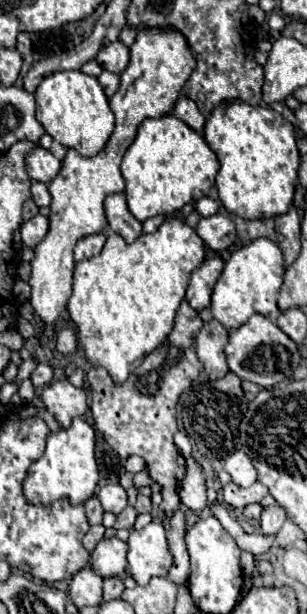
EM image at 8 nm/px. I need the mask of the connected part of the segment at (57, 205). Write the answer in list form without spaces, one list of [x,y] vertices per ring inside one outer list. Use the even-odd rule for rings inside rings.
[[[140,29],[138,35],[136,35],[136,41],[134,45],[130,47],[130,63],[128,67],[122,71],[120,75],[120,87],[118,91],[112,95],[110,99],[110,109],[116,117],[116,129],[112,133],[112,137],[108,139],[106,147],[94,155],[94,157],[82,157],[78,151],[74,149],[68,149],[64,161],[62,161],[62,169],[60,173],[50,181],[48,185],[48,191],[52,195],[52,203],[50,203],[50,215],[48,215],[48,221],[50,221],[50,229],[48,229],[48,235],[44,237],[42,243],[38,243],[38,247],[34,249],[34,257],[30,261],[32,265],[32,273],[30,273],[30,279],[28,279],[28,285],[32,289],[30,293],[30,305],[36,313],[36,317],[40,317],[42,321],[42,329],[40,329],[40,343],[42,345],[48,345],[56,333],[56,321],[62,313],[62,309],[66,307],[66,301],[68,297],[72,295],[72,271],[74,271],[74,245],[78,239],[86,237],[86,235],[92,235],[92,233],[100,233],[106,229],[106,215],[104,215],[104,199],[112,193],[122,193],[124,191],[124,177],[120,173],[120,161],[126,153],[126,149],[132,145],[134,137],[136,137],[136,131],[140,127],[140,123],[144,119],[150,119],[150,117],[162,117],[162,115],[168,115],[182,91],[182,85],[186,83],[186,79],[190,77],[190,73],[194,71],[196,67],[196,61],[190,53],[190,47],[186,43],[186,39],[182,37],[182,33],[174,31],[174,29]]]

